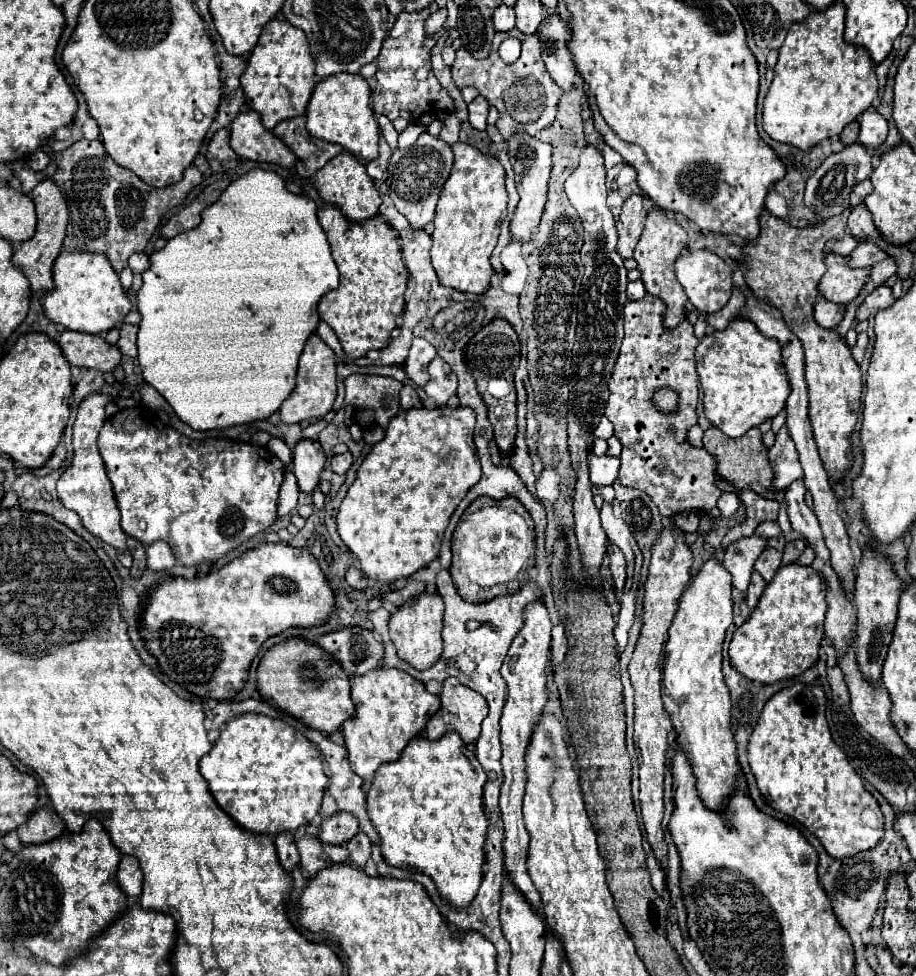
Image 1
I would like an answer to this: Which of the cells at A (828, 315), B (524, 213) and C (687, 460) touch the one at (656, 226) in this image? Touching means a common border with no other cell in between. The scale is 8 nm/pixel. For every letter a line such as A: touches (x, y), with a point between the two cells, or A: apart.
A: apart
B: apart
C: touches (663, 312)

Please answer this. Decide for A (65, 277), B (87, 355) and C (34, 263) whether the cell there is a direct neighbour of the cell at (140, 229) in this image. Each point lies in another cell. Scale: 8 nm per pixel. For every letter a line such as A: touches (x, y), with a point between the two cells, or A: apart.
A: touches (95, 252)
B: apart
C: touches (68, 212)

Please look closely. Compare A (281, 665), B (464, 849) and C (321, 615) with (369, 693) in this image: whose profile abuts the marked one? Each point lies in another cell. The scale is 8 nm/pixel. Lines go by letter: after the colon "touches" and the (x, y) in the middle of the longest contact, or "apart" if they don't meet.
A: touches (354, 704)
B: touches (397, 758)
C: apart

